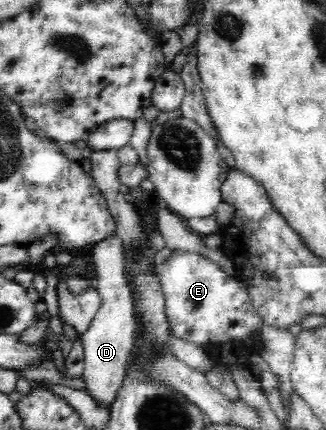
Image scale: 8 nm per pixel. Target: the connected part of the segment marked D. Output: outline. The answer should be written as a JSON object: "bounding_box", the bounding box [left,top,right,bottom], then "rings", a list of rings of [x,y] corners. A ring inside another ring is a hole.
{"bounding_box":[80,236,135,406],"rings":[[[116,236],[104,238],[90,249],[89,258],[92,267],[97,272],[94,289],[98,291],[101,305],[89,328],[80,336],[84,348],[83,380],[87,384],[86,391],[104,406],[110,406],[115,400],[115,394],[121,386],[125,364],[129,360],[131,342],[135,329],[134,301],[123,268],[123,245]]]}

